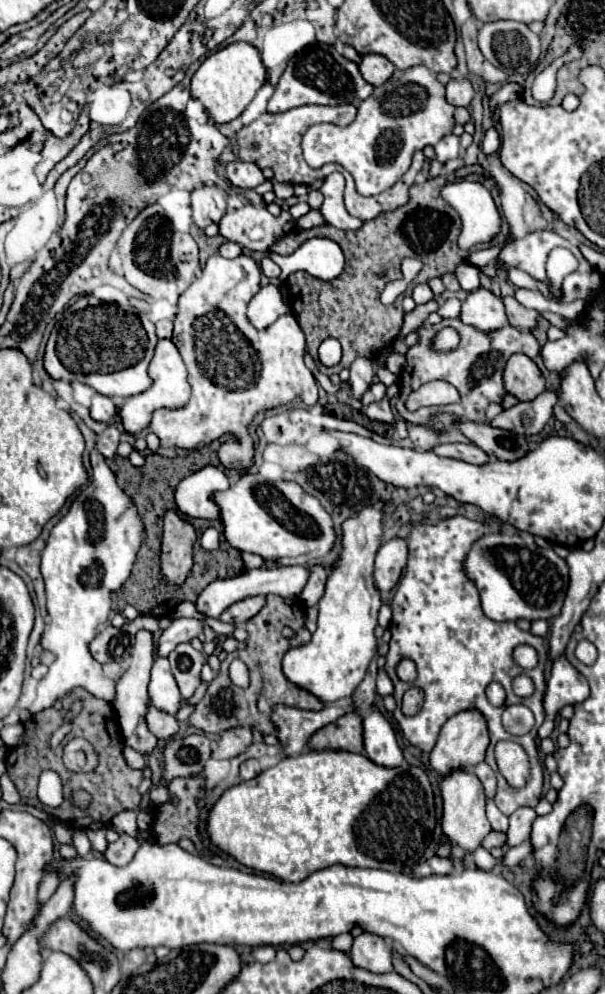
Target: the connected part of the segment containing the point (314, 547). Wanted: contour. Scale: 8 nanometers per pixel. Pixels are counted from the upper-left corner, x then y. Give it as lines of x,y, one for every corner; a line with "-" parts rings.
246,471
228,491
216,493
214,499
220,507
228,543
238,551
260,555
264,561
276,561
278,565
308,565
328,555
336,545
332,517
316,497
308,495
296,483
270,483
262,481
260,473

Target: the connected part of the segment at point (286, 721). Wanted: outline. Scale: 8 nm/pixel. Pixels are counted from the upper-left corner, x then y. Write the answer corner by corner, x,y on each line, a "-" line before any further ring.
350,701
344,707
326,705
320,711
302,711
302,709
294,709
294,707
286,707
286,705
276,705
272,723
274,723
274,727
278,731
278,739
284,747
282,757
302,753
302,749
306,747
306,743
318,729
336,721
338,717
346,715
352,709
356,709
354,701

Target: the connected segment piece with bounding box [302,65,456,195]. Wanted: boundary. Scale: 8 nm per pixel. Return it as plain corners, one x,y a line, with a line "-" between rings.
424,65
410,67
400,71
394,71
392,79
386,81
380,87
374,87
374,93
362,101
358,107
358,117
354,123
348,127
338,127
332,123
318,123
312,125
304,139
302,139
302,149
304,157
324,157
324,163
338,163
342,165
348,173
352,173
356,181
356,189
362,195
376,195
396,183
404,171
408,171
410,161
414,151
424,149
426,145
436,145
442,137
450,135
454,129
454,105
448,105
444,97
444,85
436,79
432,71
428,71

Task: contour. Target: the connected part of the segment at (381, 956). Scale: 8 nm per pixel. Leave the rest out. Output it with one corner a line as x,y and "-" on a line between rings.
362,933
354,939
352,951
350,951
352,963
356,967
362,967
372,973
390,973
392,967
392,953
384,939
374,933

